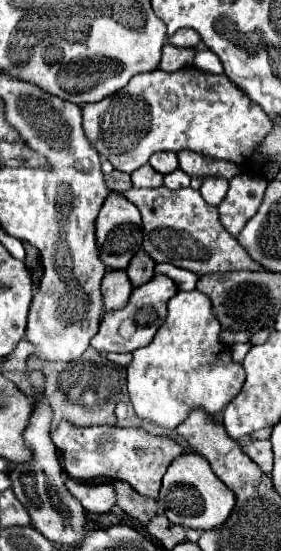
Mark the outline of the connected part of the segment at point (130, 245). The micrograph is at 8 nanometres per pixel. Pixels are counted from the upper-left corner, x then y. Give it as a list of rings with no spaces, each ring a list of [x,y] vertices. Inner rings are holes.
[[[109,194],[105,198],[101,210],[99,210],[95,228],[97,228],[97,248],[99,248],[99,254],[101,254],[101,262],[109,270],[127,268],[133,254],[137,254],[141,250],[141,242],[143,242],[141,216],[139,216],[139,210],[135,208],[135,204],[131,204],[129,200],[125,200],[119,194]]]

